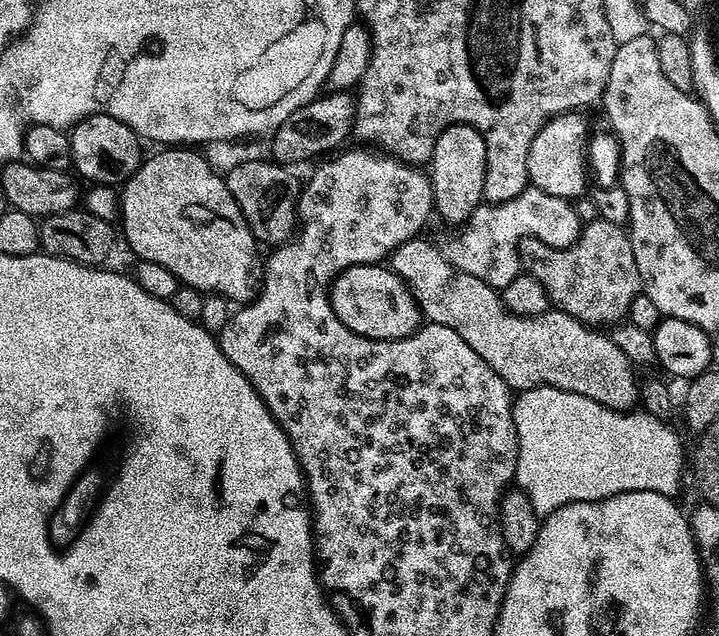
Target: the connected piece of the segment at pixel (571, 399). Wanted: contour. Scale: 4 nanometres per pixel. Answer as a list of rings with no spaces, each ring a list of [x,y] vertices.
[[[529,388],[521,391],[515,397],[512,406],[512,417],[514,418],[514,430],[516,431],[516,441],[518,442],[518,458],[516,459],[516,479],[515,487],[523,492],[530,502],[530,506],[540,518],[548,516],[554,510],[558,510],[567,504],[574,502],[594,502],[595,500],[605,500],[611,496],[617,496],[623,492],[637,492],[638,490],[650,490],[663,496],[675,497],[676,491],[680,488],[680,471],[686,468],[686,444],[680,441],[680,436],[671,428],[672,424],[652,417],[643,410],[629,410],[627,412],[616,412],[613,408],[602,406],[582,394],[574,394],[566,390],[557,388]]]

